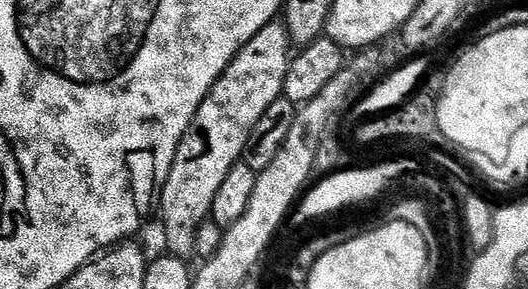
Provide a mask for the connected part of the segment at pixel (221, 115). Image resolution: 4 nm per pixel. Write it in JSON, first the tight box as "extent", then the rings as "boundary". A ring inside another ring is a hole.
{"extent":[159,21,291,257],"boundary":[[[274,21],[269,23],[254,37],[249,44],[241,49],[239,54],[233,58],[231,65],[227,65],[227,69],[221,74],[215,81],[215,85],[207,93],[207,97],[199,105],[199,109],[195,113],[195,117],[191,121],[191,125],[187,129],[187,133],[183,137],[183,141],[177,147],[177,152],[173,158],[173,164],[171,165],[170,176],[167,177],[165,186],[160,190],[159,194],[159,209],[161,205],[161,227],[165,230],[165,239],[169,242],[168,249],[174,256],[178,257],[188,257],[193,251],[193,246],[197,243],[197,230],[201,227],[201,222],[208,220],[210,218],[211,212],[213,210],[213,202],[215,201],[215,195],[219,193],[219,187],[227,181],[227,175],[231,173],[231,169],[236,163],[242,162],[243,156],[241,155],[245,151],[245,146],[249,143],[249,138],[253,135],[253,130],[261,123],[261,118],[272,109],[277,103],[277,98],[280,100],[284,92],[285,78],[287,77],[289,70],[291,68],[291,57],[289,61],[289,47],[291,48],[291,40],[288,31],[285,29],[284,22]]]}

